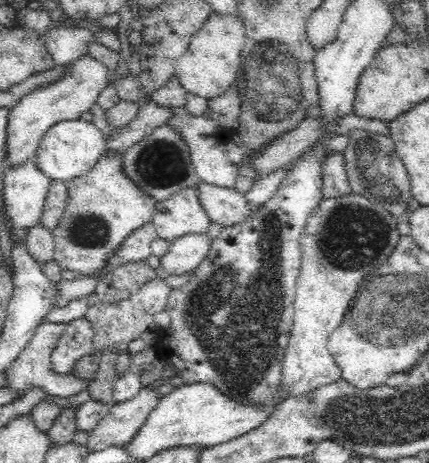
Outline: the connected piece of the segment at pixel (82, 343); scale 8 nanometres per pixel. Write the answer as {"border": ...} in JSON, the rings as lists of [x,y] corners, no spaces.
{"border":[[[87,318],[68,322],[50,356],[50,367],[58,374],[70,374],[74,363],[93,350],[93,328]]]}

